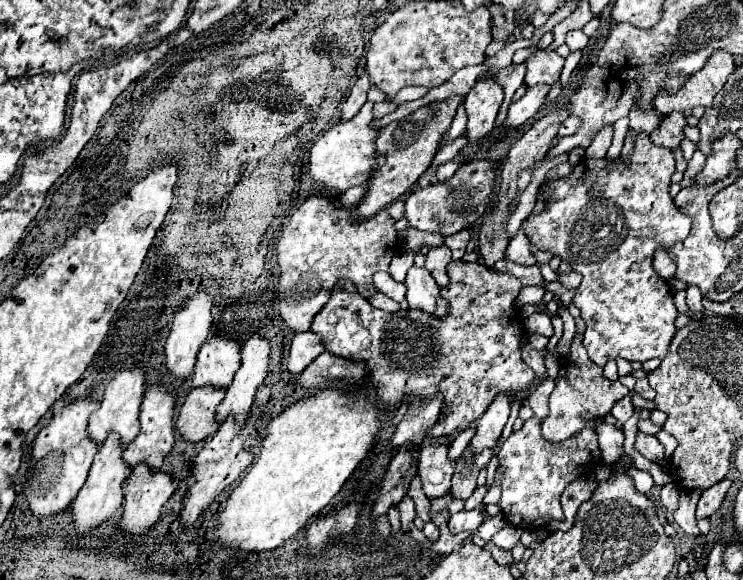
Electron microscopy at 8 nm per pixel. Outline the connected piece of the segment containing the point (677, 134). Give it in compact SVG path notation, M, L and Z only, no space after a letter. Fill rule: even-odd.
M673 112L673 114L665 116L665 120L659 124L659 128L651 134L651 140L669 150L677 150L681 146L681 140L685 138L685 134L683 134L685 126L687 126L685 114Z

